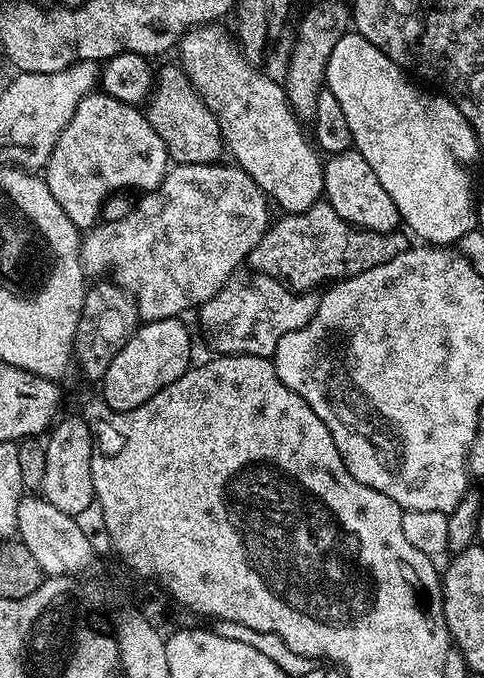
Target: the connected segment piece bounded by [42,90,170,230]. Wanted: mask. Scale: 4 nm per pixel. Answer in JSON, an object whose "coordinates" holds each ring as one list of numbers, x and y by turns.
{"coordinates":[[97,90,78,102,74,118,70,118,66,130,62,130,42,176,48,182,50,194,54,194,54,202,58,202,62,210,66,210,66,218,70,218,76,228,87,230,96,227,101,219,100,207,107,196,112,196,123,188,141,188,141,193,144,194,152,192,164,181,169,167,166,146,162,138,158,138,154,126,150,126,147,115,139,107,118,102]]}

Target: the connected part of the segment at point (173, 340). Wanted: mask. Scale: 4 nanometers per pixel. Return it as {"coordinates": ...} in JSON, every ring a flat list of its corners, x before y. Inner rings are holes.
{"coordinates":[[171,316,141,323,126,346,118,350,114,362,110,362,106,370,102,381,103,403,114,412,129,412,142,406,142,402,154,398,154,394,170,386,170,382,182,378,182,374,193,363,192,336,184,322,183,319]]}

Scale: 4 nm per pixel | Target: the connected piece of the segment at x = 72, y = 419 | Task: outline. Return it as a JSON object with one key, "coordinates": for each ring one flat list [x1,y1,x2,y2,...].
{"coordinates":[[79,415,68,416,65,420,57,419,54,427,47,433,44,449,46,474,42,474,42,486,39,489,43,499,48,500,50,506,58,506,62,514,83,517,83,512,94,504,94,482,90,474,92,431,88,424]]}

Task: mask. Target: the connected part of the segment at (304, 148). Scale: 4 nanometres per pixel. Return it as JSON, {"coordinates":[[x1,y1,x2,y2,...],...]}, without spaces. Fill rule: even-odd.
{"coordinates":[[219,23,205,24,199,28,190,28,180,38,178,53,180,52,179,67,190,78,196,87,196,93,206,102,206,106,214,114,220,127,220,136,224,140,227,155,234,161,237,168,242,169,250,178,254,178,256,185,264,191,273,205,276,204,284,214,304,212,310,206,321,203,324,196,324,165,322,156,314,147,309,133,304,132,301,121,292,107,288,105,288,95,284,93,283,83,263,76,256,68,251,68,249,57,240,51,240,45]]}

